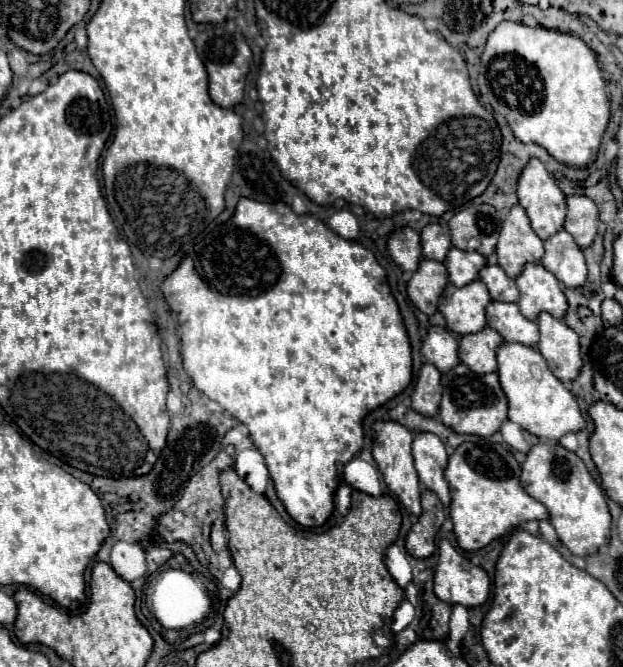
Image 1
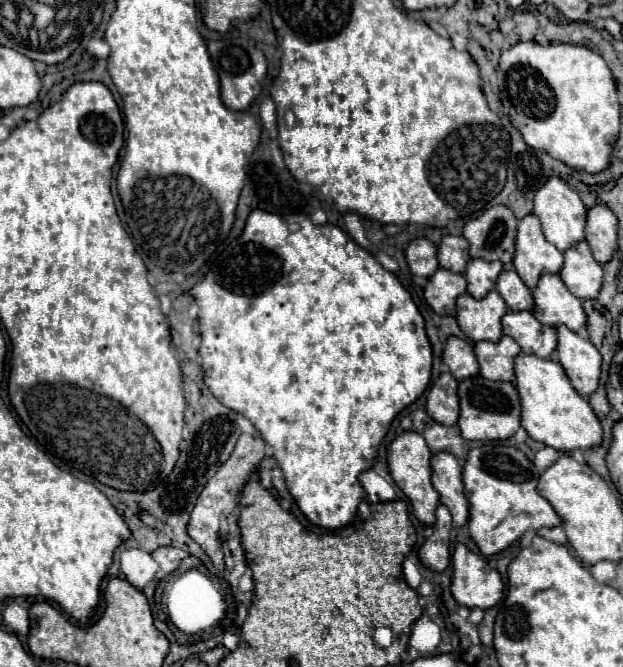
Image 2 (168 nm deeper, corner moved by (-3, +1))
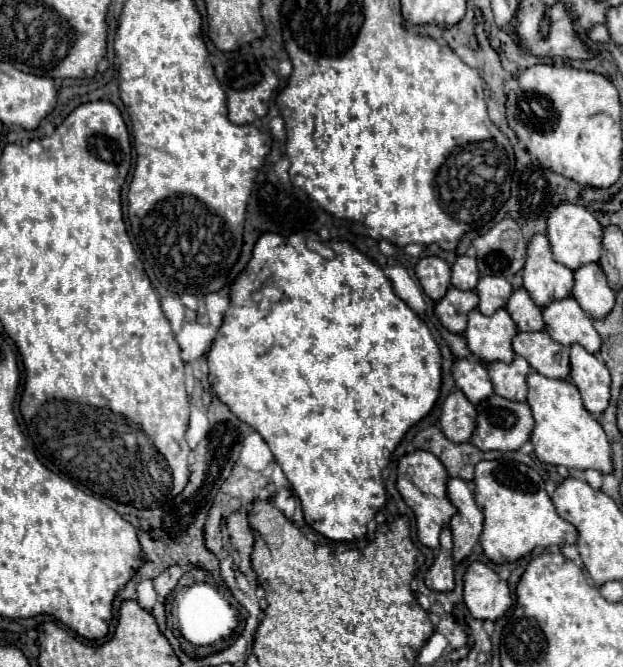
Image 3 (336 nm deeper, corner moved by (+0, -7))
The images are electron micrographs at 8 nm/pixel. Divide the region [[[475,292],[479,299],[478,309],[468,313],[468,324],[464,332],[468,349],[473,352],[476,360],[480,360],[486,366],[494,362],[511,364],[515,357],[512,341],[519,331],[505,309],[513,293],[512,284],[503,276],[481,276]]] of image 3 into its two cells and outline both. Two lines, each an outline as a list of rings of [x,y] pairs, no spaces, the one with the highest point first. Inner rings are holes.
[[[481,276],[475,288],[478,295],[478,311],[485,316],[492,316],[505,308],[513,293],[512,284],[503,276]]]
[[[505,308],[492,316],[485,316],[478,310],[472,310],[468,313],[464,336],[474,358],[486,366],[494,362],[511,364],[515,357],[512,341],[518,331]]]

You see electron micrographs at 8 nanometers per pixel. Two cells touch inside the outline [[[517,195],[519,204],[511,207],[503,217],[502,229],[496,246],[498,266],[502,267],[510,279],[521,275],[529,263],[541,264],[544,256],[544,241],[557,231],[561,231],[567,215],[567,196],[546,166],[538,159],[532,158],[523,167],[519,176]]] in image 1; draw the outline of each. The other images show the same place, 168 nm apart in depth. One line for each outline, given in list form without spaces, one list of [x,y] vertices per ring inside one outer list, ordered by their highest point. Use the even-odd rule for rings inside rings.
[[[530,159],[526,167],[523,167],[518,180],[517,195],[520,206],[530,218],[532,229],[542,239],[542,242],[564,227],[567,215],[567,196],[560,190],[560,186],[546,170],[546,166],[538,159]]]
[[[520,204],[511,207],[503,217],[496,246],[497,265],[510,279],[516,279],[527,264],[541,264],[544,252],[544,242],[532,229],[526,211]]]

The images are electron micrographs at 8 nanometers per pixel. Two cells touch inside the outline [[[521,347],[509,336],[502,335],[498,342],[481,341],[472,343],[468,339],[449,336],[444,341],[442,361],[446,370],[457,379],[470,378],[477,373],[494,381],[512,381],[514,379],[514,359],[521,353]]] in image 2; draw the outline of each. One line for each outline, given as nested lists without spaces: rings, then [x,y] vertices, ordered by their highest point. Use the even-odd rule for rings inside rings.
[[[502,335],[498,342],[474,343],[474,353],[483,378],[494,381],[514,379],[514,359],[521,353],[521,347],[509,336]]]
[[[449,336],[449,338],[446,338],[442,361],[446,370],[457,381],[479,373],[479,363],[477,363],[477,357],[474,353],[474,343],[464,337]]]

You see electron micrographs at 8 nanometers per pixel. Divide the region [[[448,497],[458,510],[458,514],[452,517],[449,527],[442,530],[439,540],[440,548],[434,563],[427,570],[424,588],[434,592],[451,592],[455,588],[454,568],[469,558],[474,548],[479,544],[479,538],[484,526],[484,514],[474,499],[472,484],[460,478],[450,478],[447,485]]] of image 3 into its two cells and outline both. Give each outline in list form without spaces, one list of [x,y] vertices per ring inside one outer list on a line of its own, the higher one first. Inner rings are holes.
[[[450,478],[447,488],[450,501],[458,510],[449,524],[453,537],[453,560],[457,565],[469,558],[479,544],[484,514],[474,499],[472,484],[460,478]]]
[[[449,527],[442,530],[439,540],[440,548],[437,557],[433,561],[434,563],[427,570],[424,588],[438,593],[451,592],[455,588],[455,561],[452,554],[452,531],[449,530]]]

